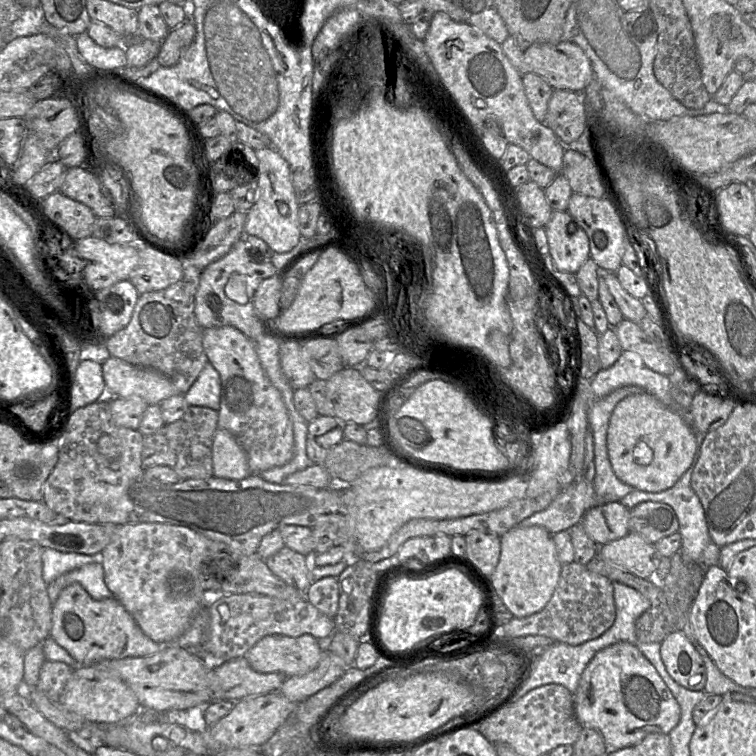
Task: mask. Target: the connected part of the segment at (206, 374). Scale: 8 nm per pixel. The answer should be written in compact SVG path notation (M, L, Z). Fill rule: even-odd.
M209 361L184 396L189 406L220 410L221 379L218 371Z

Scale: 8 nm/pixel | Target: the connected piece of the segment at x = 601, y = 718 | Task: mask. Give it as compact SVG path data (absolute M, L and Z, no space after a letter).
M618 642L598 651L583 671L578 688L574 693L574 707L578 721L583 728L592 728L600 733L607 747L608 752L631 747L642 741L646 736L652 733L669 734L680 720L680 706L669 688L666 686L655 667L647 660L640 650L629 642Z

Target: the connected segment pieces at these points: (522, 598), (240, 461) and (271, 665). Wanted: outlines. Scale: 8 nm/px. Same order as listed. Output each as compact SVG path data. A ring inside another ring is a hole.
M516 526L500 537L500 559L490 580L498 596L516 618L541 611L556 590L563 564L558 558L552 535L541 526Z
M220 428L216 430L212 454L215 477L242 480L252 474L246 452L227 430Z
M310 634L299 637L267 635L244 655L260 673L279 672L286 677L306 674L316 668L322 656L318 639Z

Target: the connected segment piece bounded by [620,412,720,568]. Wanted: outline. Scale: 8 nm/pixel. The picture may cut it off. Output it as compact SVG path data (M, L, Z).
M685 412L683 416L680 415L680 417L694 434L697 444L694 459L688 470L680 477L680 479L676 482L674 486L667 490L664 490L662 492L643 492L635 489L627 494L625 497L623 497L620 502L629 509L632 509L639 503L647 501L668 504L674 510L678 519L678 533L680 534L682 540L682 545L679 549L679 553L682 555L684 561L709 568L712 565L719 565L720 547L718 547L712 541L708 533L703 506L699 497L695 494L691 487L692 473L700 457L701 446L706 434L700 432L697 429L694 418L690 412Z

